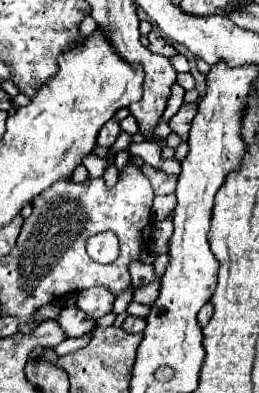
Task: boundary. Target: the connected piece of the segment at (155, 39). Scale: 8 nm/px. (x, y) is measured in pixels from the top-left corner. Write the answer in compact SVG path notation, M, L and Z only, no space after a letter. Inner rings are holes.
M154 28L154 30L148 34L148 40L150 40L150 46L148 46L148 48L150 48L154 54L162 54L162 56L166 56L166 58L170 58L170 56L176 54L174 46L166 40L166 36L164 36L158 28Z

